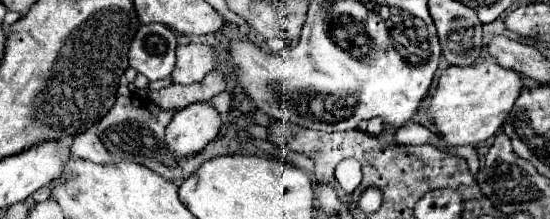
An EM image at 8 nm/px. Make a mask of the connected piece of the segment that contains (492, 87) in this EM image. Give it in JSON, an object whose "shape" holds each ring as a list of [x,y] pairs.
{"shape":[[[476,62],[472,66],[450,66],[440,74],[438,80],[438,88],[432,96],[432,104],[428,110],[428,118],[438,126],[438,132],[442,134],[442,140],[446,146],[476,146],[478,142],[488,140],[490,136],[494,136],[500,126],[506,122],[516,98],[520,96],[524,88],[524,76],[518,74],[516,70],[508,70],[502,68],[496,62]]]}

